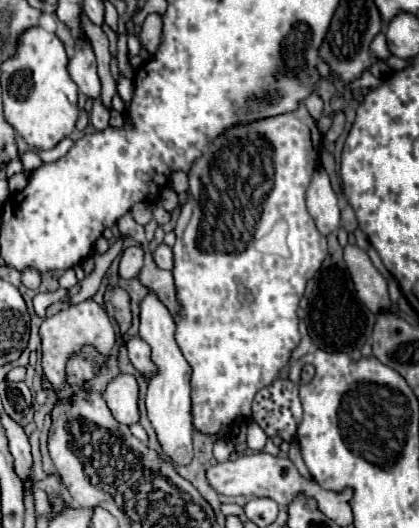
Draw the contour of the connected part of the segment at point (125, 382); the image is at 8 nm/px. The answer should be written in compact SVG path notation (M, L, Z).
M119 374L105 390L105 400L119 424L139 424L139 386L129 374Z

